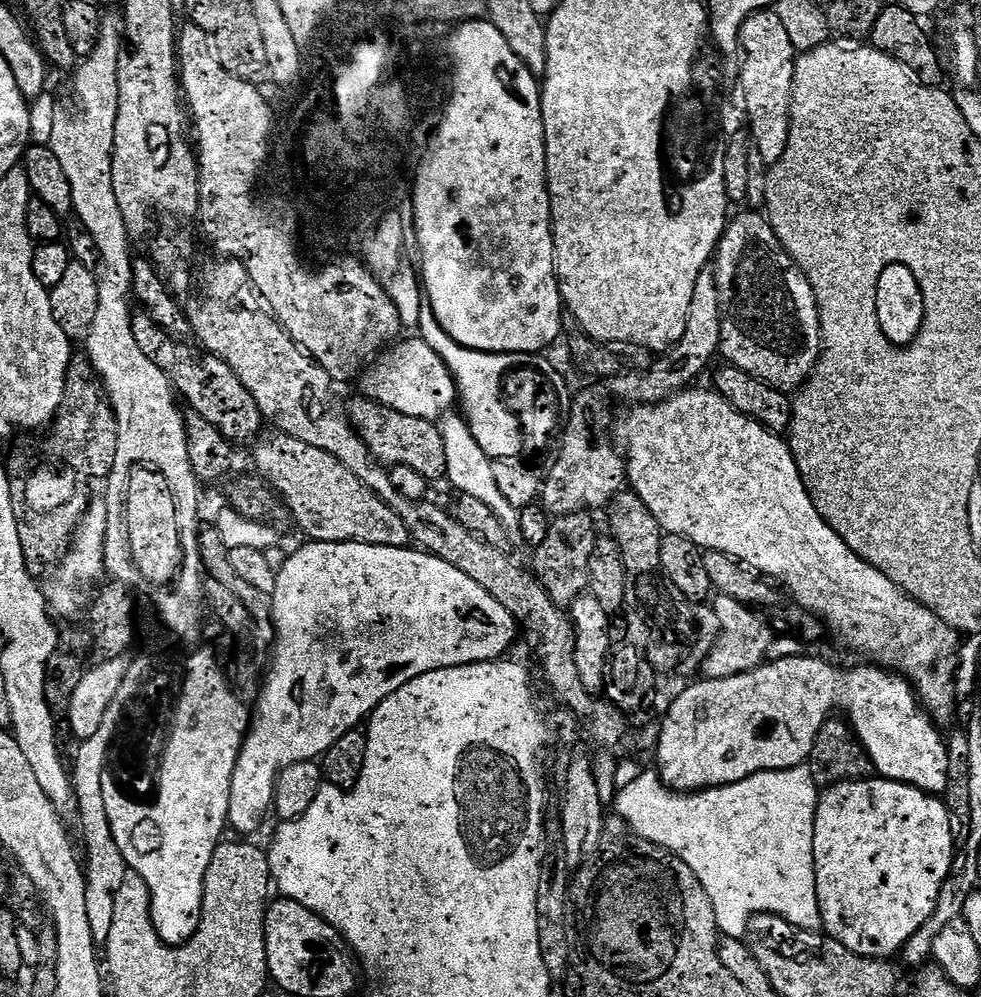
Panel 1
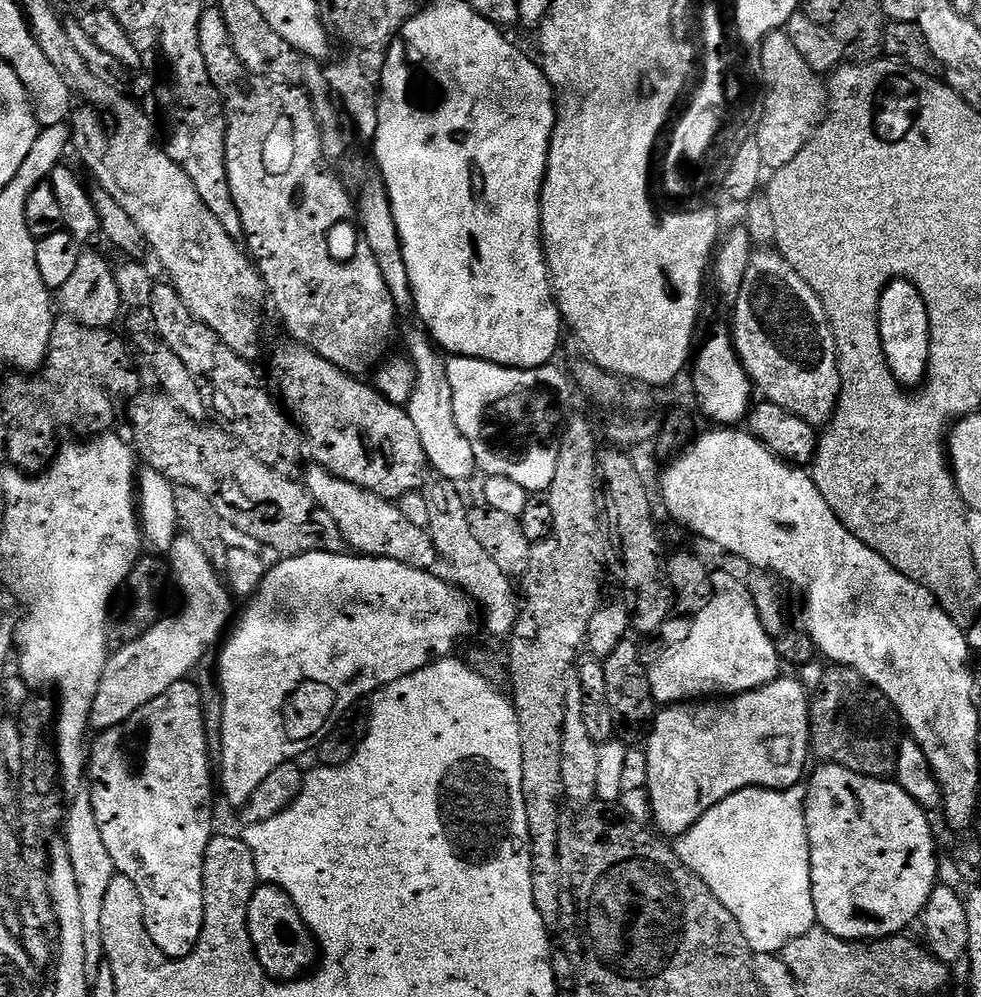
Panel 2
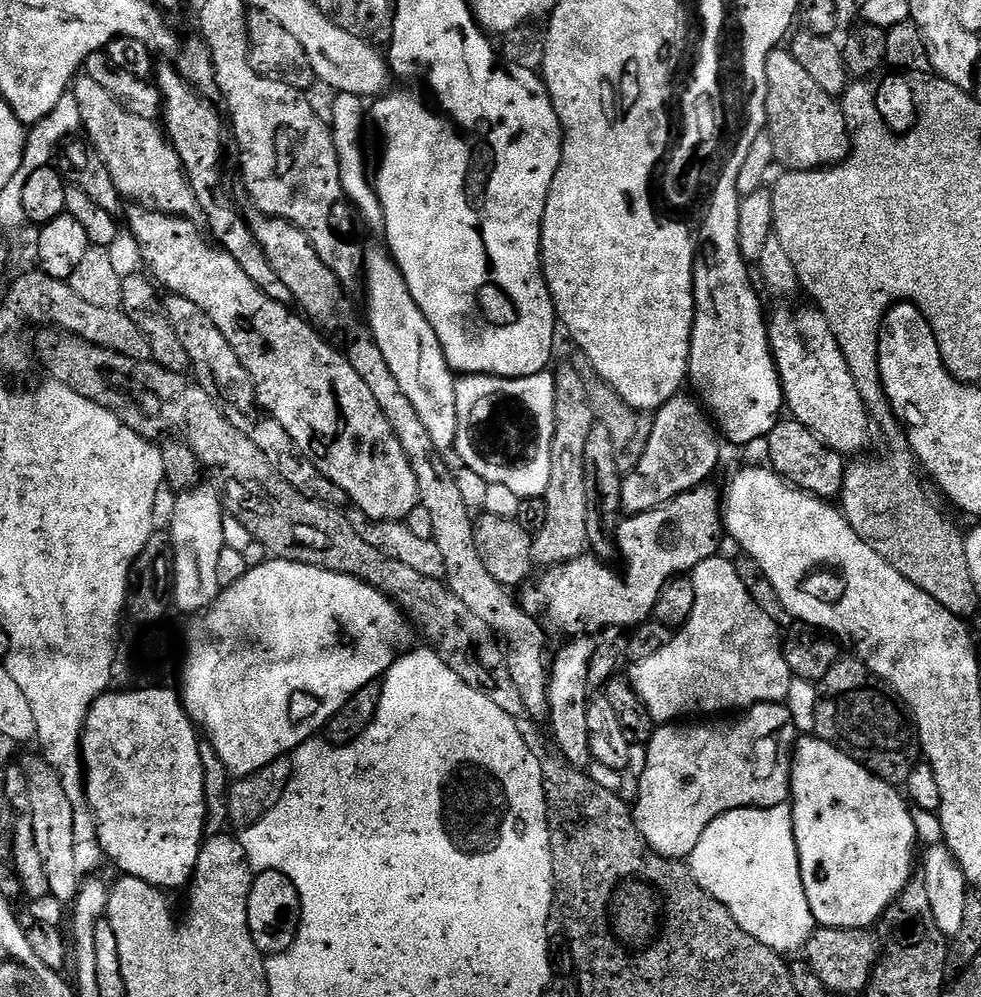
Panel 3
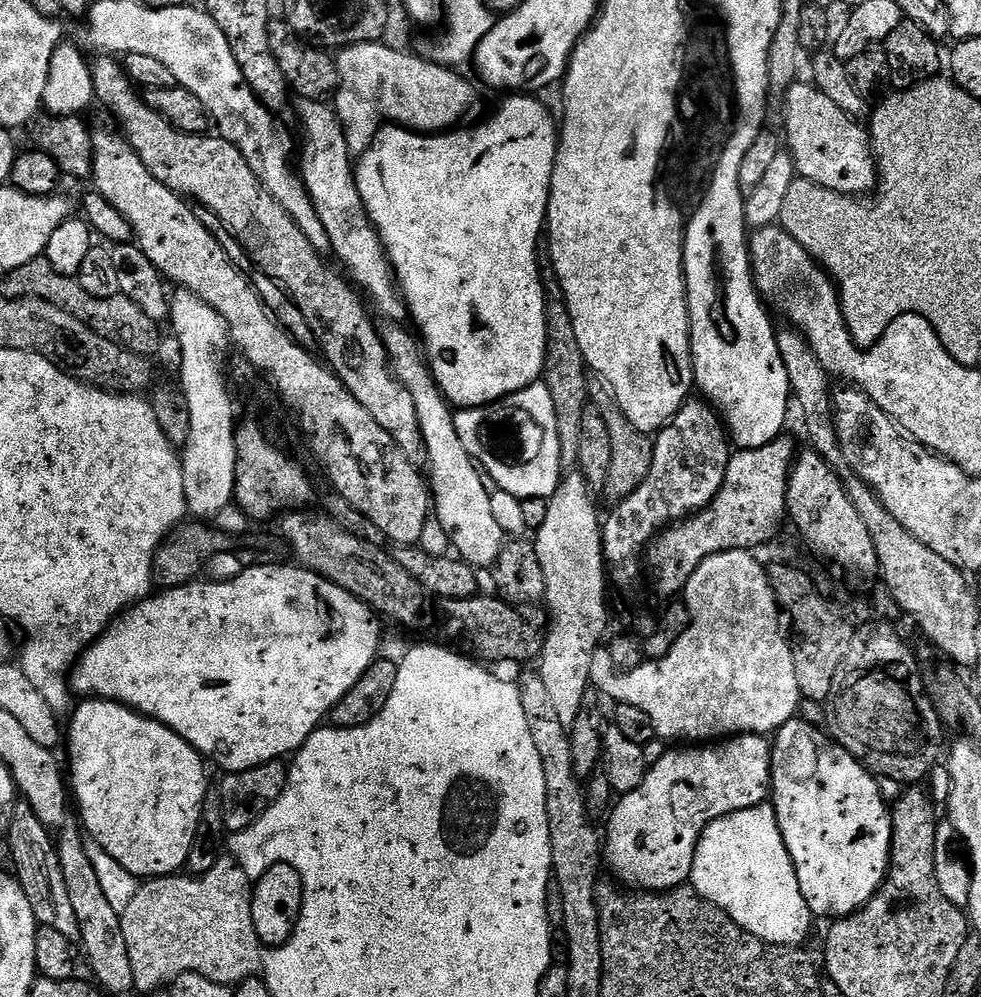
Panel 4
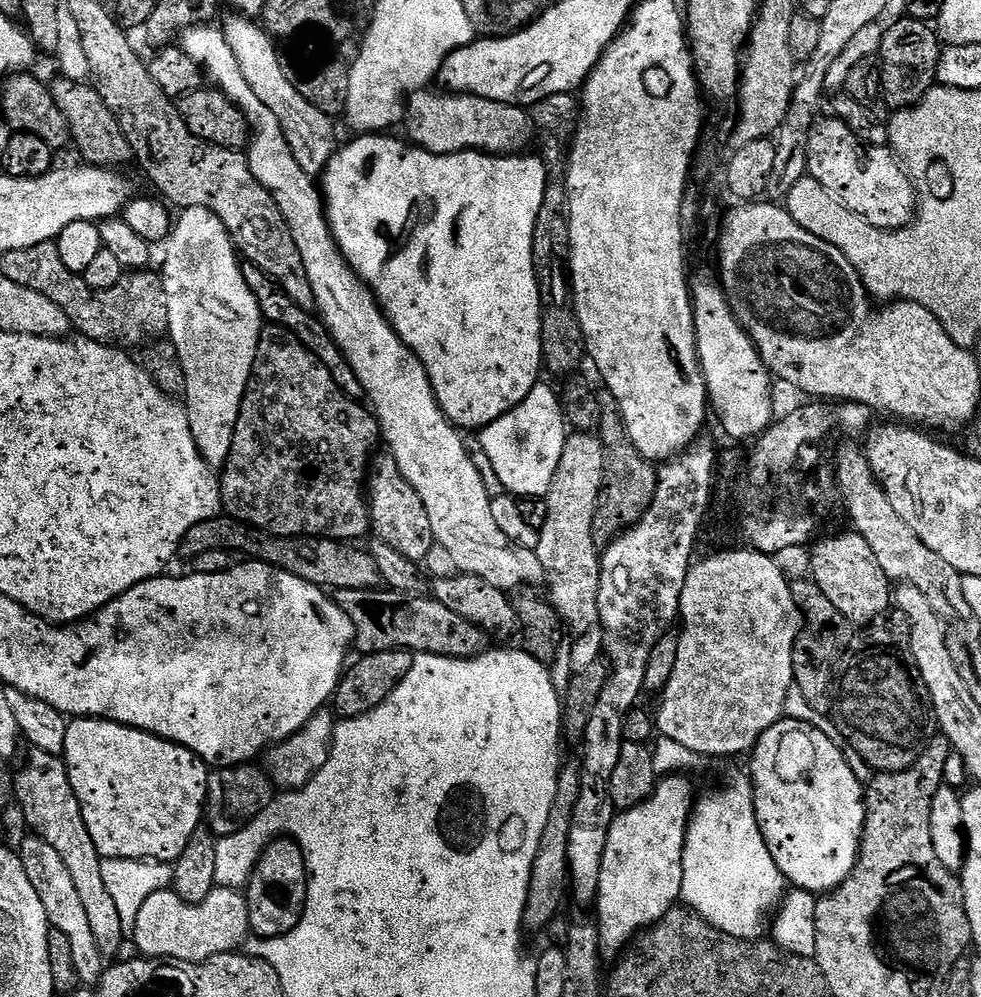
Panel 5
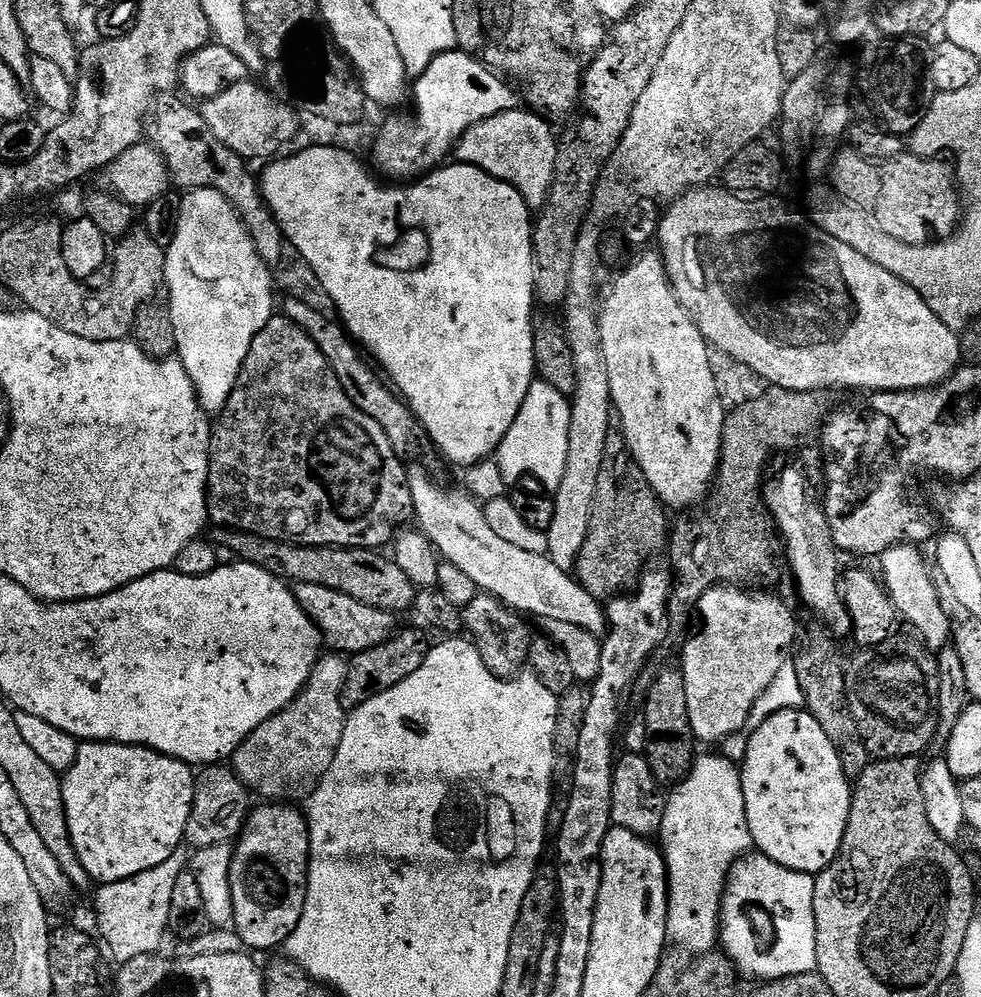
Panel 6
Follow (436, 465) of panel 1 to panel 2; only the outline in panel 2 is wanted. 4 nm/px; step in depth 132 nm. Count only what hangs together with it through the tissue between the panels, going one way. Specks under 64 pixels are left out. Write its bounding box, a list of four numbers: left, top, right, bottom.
[276,343,430,502]

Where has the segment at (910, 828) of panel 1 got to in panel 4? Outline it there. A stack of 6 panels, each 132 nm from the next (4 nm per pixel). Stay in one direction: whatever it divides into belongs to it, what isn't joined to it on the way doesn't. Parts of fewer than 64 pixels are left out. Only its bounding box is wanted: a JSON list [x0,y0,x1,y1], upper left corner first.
[770,718,892,918]

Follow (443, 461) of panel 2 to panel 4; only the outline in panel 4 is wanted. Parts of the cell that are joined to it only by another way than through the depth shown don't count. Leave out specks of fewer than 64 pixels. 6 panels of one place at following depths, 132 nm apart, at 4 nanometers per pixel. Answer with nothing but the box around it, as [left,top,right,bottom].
[295,99,408,322]

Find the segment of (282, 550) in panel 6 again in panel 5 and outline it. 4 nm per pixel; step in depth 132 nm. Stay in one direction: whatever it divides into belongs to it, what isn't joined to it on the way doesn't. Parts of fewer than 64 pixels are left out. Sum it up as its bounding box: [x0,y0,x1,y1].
[179,514,382,592]

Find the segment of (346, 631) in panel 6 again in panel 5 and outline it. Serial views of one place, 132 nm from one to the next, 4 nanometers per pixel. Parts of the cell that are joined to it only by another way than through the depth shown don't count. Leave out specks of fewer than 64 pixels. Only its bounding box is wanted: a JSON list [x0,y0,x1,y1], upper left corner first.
[334,590,486,660]

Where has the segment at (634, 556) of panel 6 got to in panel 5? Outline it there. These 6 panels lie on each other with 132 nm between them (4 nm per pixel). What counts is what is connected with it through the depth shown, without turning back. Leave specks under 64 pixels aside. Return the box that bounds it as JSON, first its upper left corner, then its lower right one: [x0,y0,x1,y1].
[594,442,658,546]

